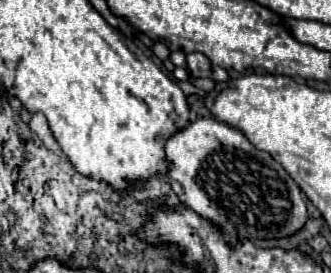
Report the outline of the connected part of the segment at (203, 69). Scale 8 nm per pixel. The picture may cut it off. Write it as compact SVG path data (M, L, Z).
M190 53L190 55L186 55L186 61L188 61L188 71L194 77L210 77L212 75L210 59L204 53Z

